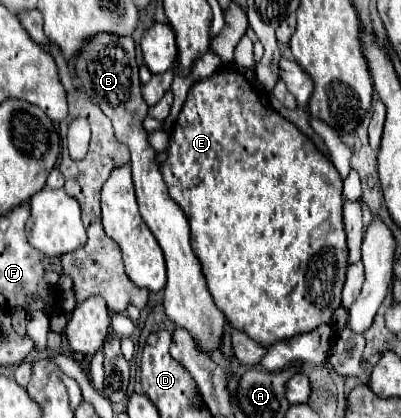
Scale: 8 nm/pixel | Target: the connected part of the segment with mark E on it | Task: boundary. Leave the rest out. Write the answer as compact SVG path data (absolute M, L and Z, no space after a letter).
M228 63L228 67L220 67L214 71L208 79L196 81L188 97L182 105L182 111L176 119L176 125L170 133L168 139L168 159L160 163L164 181L170 189L170 197L180 205L184 215L188 217L190 223L190 245L200 261L206 287L216 303L216 307L226 315L230 325L234 329L242 329L248 333L256 343L260 345L270 345L272 341L282 341L290 339L300 333L308 333L316 329L322 323L328 323L332 313L340 307L340 295L342 295L342 285L344 285L344 273L348 267L346 261L346 235L344 235L344 223L342 223L342 179L336 171L336 167L314 147L314 143L290 121L280 117L268 103L268 95L264 87L256 85L252 79L256 79L254 69L244 69L236 63Z

